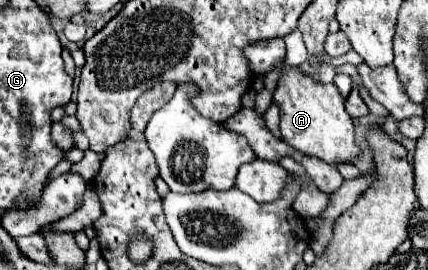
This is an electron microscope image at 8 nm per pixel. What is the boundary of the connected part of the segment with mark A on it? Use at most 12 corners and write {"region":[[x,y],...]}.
{"region":[[298,68],[274,92],[282,138],[332,166],[362,154],[344,96]]}

